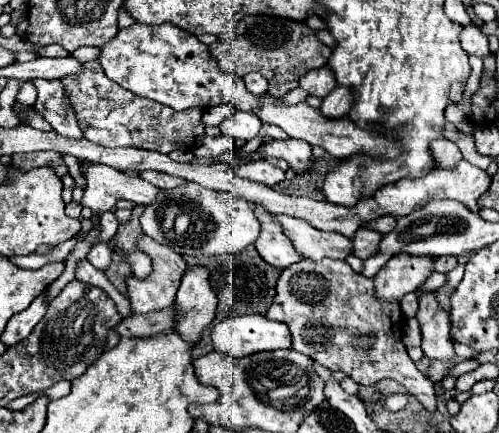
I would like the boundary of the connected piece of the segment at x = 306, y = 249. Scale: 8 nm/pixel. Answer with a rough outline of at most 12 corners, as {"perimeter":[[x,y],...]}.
{"perimeter":[[274,218],[310,260],[344,260],[352,242],[304,220]]}

